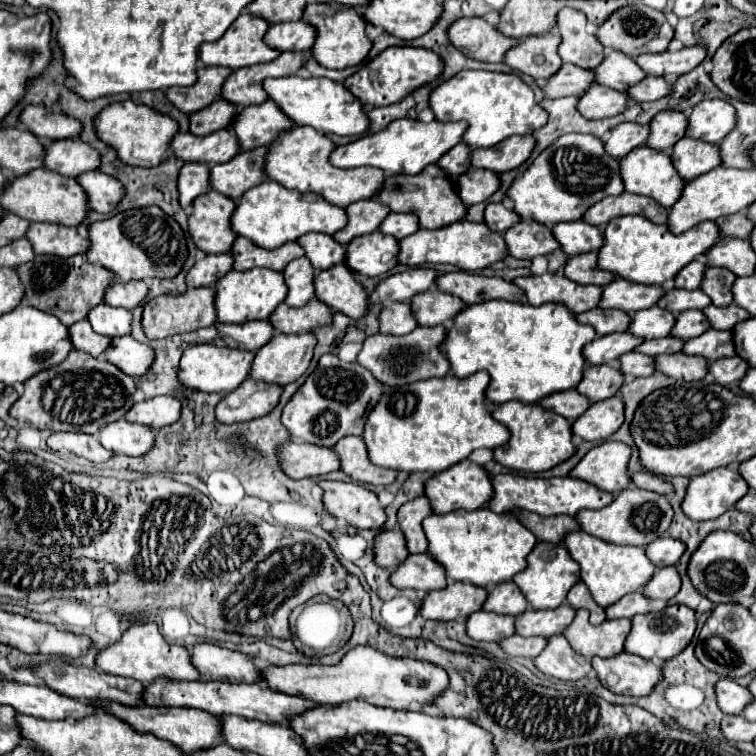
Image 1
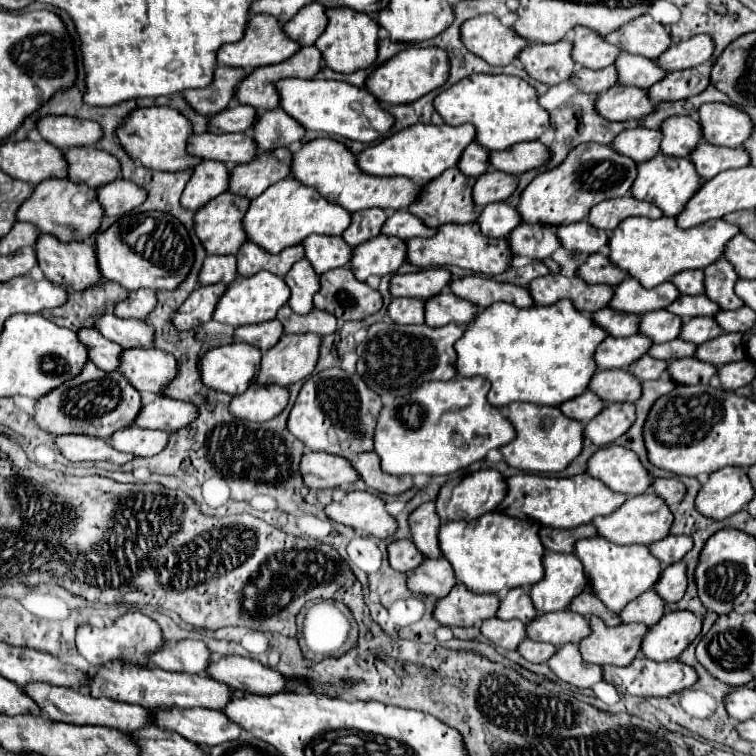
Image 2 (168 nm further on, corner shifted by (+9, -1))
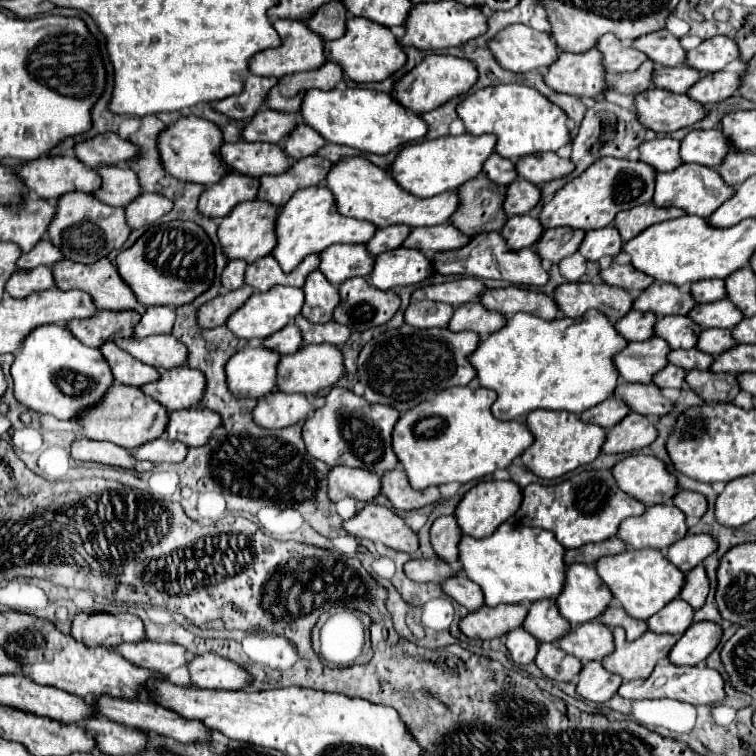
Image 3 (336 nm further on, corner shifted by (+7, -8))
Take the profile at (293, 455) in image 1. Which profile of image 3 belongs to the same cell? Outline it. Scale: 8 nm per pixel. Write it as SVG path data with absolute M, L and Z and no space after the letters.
M333 466L327 476L327 496L331 502L339 502L341 498L355 498L369 502L381 490L381 478L373 472L349 468L349 466Z

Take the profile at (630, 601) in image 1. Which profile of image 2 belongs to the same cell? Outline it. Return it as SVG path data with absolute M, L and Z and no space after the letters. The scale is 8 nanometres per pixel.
M649 589L639 599L631 601L631 605L619 615L623 617L623 623L645 623L651 627L665 615L665 605L667 603L655 593L655 589Z

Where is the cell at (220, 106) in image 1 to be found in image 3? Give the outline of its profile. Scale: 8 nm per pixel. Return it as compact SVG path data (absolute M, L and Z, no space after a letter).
M263 108L241 128L241 140L247 142L281 142L297 124L297 116Z

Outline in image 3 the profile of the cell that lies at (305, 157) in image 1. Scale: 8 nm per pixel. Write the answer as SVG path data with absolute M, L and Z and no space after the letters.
M345 156L339 162L333 162L327 178L327 188L333 192L335 206L343 216L351 216L357 220L367 220L375 226L389 226L389 224L407 224L415 226L435 226L445 224L449 216L457 210L459 198L455 192L445 192L433 198L419 198L405 190L401 190L395 180L367 158L361 156Z

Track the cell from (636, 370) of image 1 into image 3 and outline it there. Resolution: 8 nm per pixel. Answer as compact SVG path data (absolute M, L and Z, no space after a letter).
M667 364L661 372L657 372L657 376L653 376L653 384L657 388L681 388L683 386L683 378L685 378L685 370L677 368L675 364Z

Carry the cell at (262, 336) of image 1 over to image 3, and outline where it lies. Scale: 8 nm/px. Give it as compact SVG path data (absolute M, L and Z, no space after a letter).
M289 322L285 328L281 328L281 332L275 332L273 336L269 336L269 340L263 340L263 346L265 348L271 348L279 354L293 354L301 348L303 340L301 340L301 334L299 334L299 328Z

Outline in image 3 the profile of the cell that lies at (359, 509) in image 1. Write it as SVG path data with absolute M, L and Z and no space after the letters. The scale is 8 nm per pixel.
M375 502L365 504L365 508L353 518L343 520L343 530L347 530L351 536L379 542L393 550L409 554L417 550L417 534L405 526L401 516Z

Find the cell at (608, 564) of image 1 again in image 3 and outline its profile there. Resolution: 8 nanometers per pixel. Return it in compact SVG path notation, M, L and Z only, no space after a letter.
M625 550L621 554L603 556L595 562L595 570L599 578L609 586L613 600L617 600L625 612L633 618L647 620L655 612L659 612L667 602L679 596L679 590L685 582L685 574L677 570L659 550Z

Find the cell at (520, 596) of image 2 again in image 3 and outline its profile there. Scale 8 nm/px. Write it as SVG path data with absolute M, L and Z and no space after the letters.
M537 600L529 606L523 628L531 632L535 638L541 638L545 642L555 642L561 636L565 636L571 626L565 618L561 618L553 600L541 600L541 602Z

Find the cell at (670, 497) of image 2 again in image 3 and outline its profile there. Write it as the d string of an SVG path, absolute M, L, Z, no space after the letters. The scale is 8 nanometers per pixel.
M679 490L673 496L673 504L683 512L686 516L686 524L688 527L694 526L707 510L707 500L703 494L691 492L691 490Z

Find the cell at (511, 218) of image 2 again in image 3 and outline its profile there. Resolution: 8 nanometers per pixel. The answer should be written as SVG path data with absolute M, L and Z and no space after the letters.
M521 214L521 216L509 216L505 226L499 230L501 236L505 236L509 248L529 248L537 242L537 238L543 232L543 226L539 224L539 220Z

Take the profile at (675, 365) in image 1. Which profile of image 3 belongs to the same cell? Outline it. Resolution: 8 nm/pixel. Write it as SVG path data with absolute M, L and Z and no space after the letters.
M689 370L685 374L685 382L705 402L729 402L739 392L739 384L733 374L713 374L711 370Z

